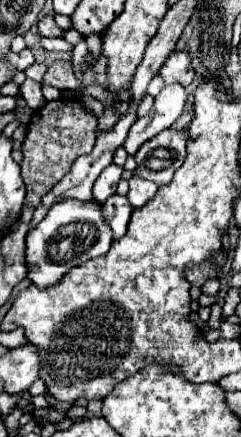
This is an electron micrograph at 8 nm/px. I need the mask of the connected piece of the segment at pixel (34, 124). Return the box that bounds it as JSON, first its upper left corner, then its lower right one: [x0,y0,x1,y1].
[22,99,96,207]

